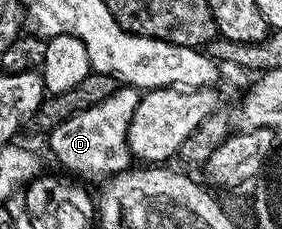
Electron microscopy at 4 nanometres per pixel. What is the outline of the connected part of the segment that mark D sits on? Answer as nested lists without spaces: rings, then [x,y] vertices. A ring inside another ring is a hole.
[[[129,86],[115,87],[114,93],[104,98],[104,102],[60,122],[60,126],[48,133],[51,154],[64,167],[72,172],[79,172],[82,176],[109,178],[118,172],[127,171],[132,164],[128,126],[132,122],[132,114],[136,114],[139,99],[139,89]]]

